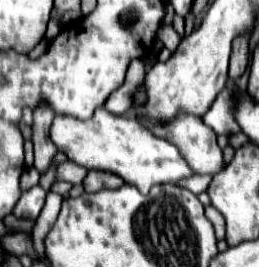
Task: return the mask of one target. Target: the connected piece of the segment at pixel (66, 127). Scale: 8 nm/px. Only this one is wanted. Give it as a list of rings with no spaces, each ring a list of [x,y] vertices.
[[[98,108],[88,120],[76,120],[60,114],[52,122],[50,138],[54,146],[68,156],[68,160],[88,170],[118,174],[120,178],[124,178],[124,182],[134,184],[142,194],[148,194],[154,184],[174,184],[180,178],[194,174],[180,156],[180,150],[164,138],[154,136],[148,128],[140,126],[134,114],[114,116],[106,108]]]

